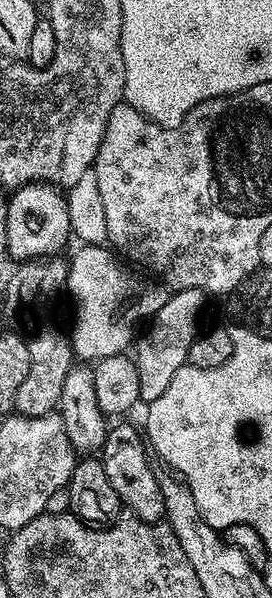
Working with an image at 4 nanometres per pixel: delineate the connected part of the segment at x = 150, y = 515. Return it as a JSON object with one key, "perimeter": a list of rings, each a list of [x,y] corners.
{"perimeter":[[[117,424],[108,429],[105,444],[99,451],[101,465],[107,470],[107,478],[111,478],[111,486],[115,486],[115,494],[119,494],[122,505],[129,508],[134,517],[148,524],[160,524],[166,519],[163,492],[160,489],[158,473],[153,473],[149,465],[150,449],[143,439],[129,424]]]}

